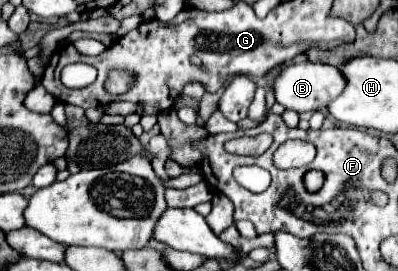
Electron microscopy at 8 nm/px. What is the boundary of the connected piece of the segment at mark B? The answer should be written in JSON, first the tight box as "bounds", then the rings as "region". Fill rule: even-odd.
{"bounds":[274,63,346,113],"region":[[[296,63],[288,65],[282,69],[282,73],[274,81],[274,93],[276,101],[282,103],[286,109],[292,109],[296,113],[306,113],[306,111],[322,111],[328,107],[330,101],[334,101],[346,87],[344,73],[338,67],[332,65],[322,65],[322,63]]]}

